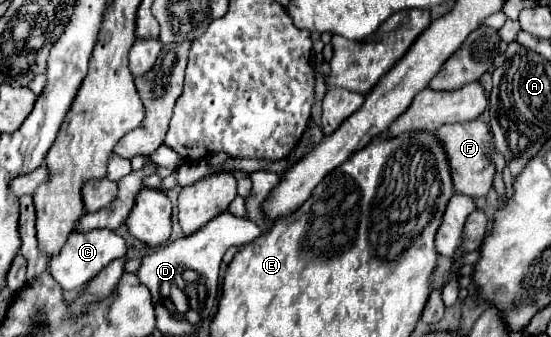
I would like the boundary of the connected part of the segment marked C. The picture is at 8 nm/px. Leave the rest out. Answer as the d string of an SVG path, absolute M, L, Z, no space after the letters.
M93 230L93 232L73 232L61 252L51 260L49 272L59 282L65 292L83 288L93 276L97 276L111 260L125 256L125 240L113 230Z

